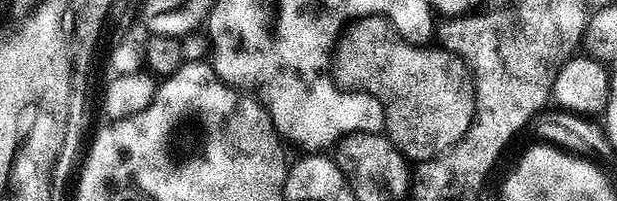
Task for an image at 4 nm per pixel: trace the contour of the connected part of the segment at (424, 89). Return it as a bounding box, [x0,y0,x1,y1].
[331,17,475,163]

